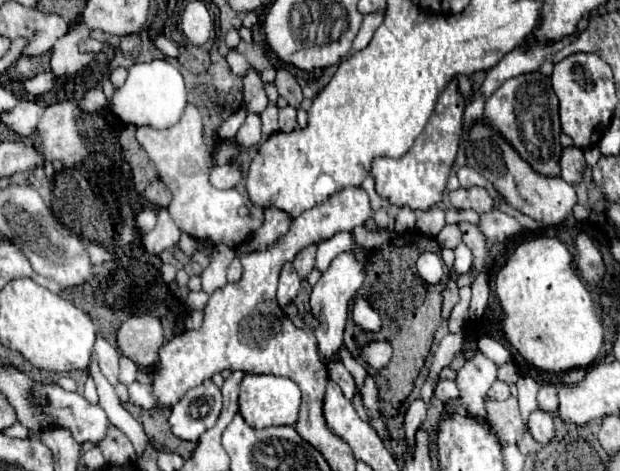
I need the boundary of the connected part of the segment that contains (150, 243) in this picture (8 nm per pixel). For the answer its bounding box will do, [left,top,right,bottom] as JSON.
[143,210,181,254]

